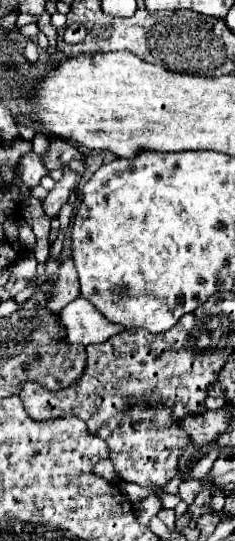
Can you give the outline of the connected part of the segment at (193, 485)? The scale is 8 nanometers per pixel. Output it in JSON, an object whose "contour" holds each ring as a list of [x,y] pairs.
{"contour":[[[188,480],[188,482],[182,482],[178,496],[180,496],[186,504],[192,504],[194,498],[196,498],[196,492],[200,490],[200,486],[202,486],[202,480]]]}

